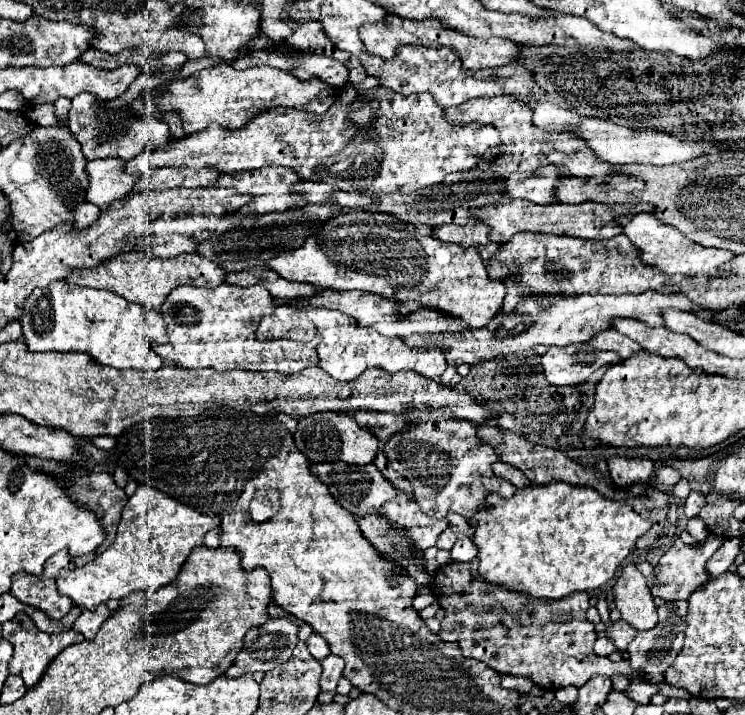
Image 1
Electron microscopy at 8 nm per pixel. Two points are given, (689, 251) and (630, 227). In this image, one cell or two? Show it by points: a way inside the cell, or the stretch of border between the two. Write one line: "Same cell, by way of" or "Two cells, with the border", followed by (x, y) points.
Same cell, by way of (676, 255)

